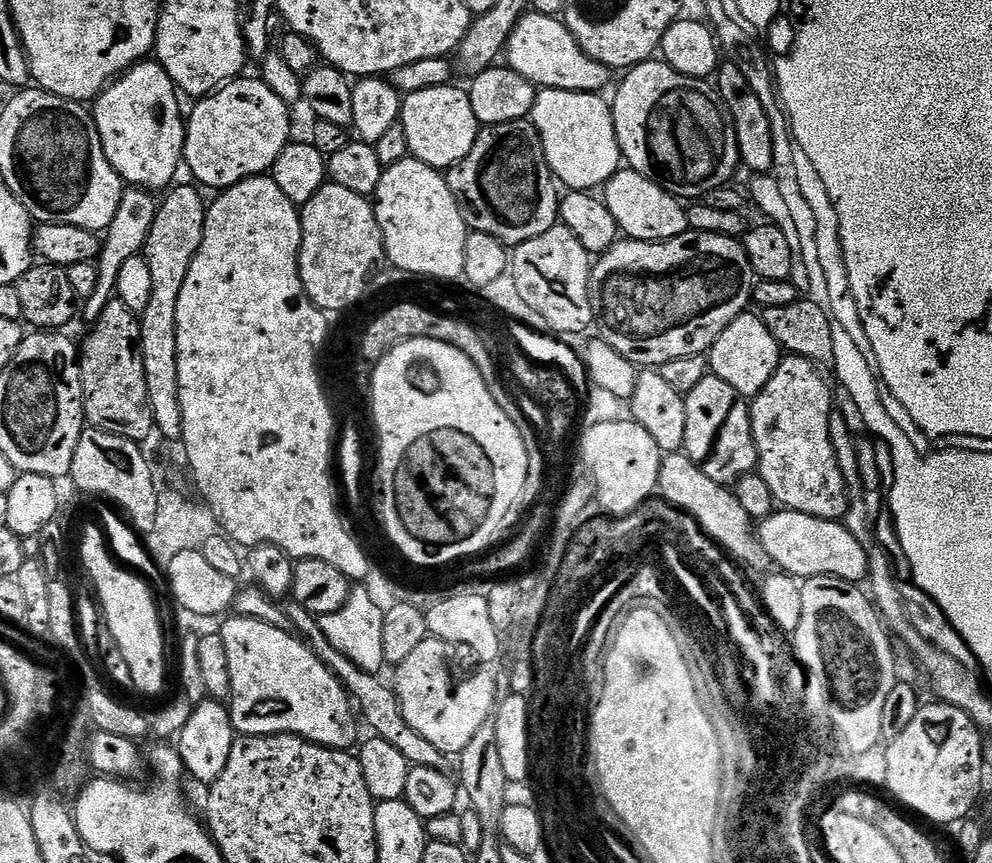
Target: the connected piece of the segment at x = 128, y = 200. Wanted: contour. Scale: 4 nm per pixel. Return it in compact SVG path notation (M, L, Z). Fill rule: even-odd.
M131 187L125 189L122 202L119 203L118 211L114 214L114 221L105 229L102 241L100 255L97 256L96 265L99 270L98 285L95 286L95 292L86 301L83 301L80 314L85 318L88 324L95 323L101 317L102 310L115 295L118 273L123 263L128 258L139 255L143 249L146 238L149 236L150 226L153 225L156 217L158 202L149 191Z

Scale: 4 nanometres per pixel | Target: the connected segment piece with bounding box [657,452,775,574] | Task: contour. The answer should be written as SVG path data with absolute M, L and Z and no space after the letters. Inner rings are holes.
M683 452L667 453L662 459L659 468L659 495L674 505L679 511L688 512L700 524L700 528L713 542L719 542L728 551L729 555L738 562L740 559L752 569L768 574L773 571L773 559L757 538L753 517L743 509L735 491L718 482L713 482L702 473L699 464L693 462ZM752 523L752 526L750 524Z

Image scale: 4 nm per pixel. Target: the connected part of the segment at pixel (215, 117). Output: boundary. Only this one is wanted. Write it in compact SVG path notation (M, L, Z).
M244 79L230 80L216 91L197 99L193 103L196 105L193 106L192 113L190 111L187 113L183 163L192 171L191 179L205 189L206 187L216 188L215 190L232 188L238 182L249 180L252 176L271 173L282 150L293 139L292 116L288 113L291 112L290 105L282 102L282 98L278 98L278 94L274 94L274 90L266 86L264 79Z

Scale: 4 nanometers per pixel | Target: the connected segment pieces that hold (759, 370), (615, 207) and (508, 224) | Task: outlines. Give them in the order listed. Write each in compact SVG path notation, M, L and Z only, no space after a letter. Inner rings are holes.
M745 314L734 318L720 337L712 343L710 349L711 375L722 378L722 382L730 382L734 390L745 398L754 398L770 382L774 370L782 359L782 349L774 334L764 325L759 315Z
M621 170L602 188L605 206L614 214L614 222L629 240L669 240L689 231L688 208L650 178L631 170Z
M531 119L481 127L470 154L466 154L461 164L447 169L446 179L448 189L454 194L469 229L490 234L505 246L525 244L530 238L538 238L538 234L546 234L546 230L550 230L558 222L562 196L561 193L556 193L558 181L548 167L542 138Z

